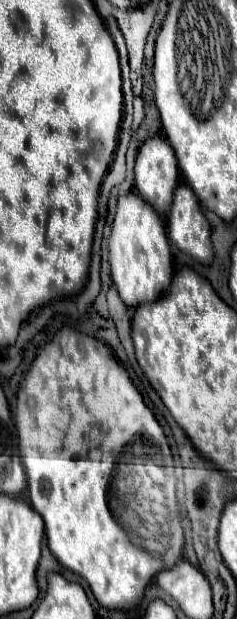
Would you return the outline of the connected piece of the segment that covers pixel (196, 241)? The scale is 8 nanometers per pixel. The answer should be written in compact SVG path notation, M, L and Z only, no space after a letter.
M180 184L174 192L174 204L168 212L168 236L182 252L190 254L200 264L212 264L214 248L210 224L204 218L194 192L186 184Z

